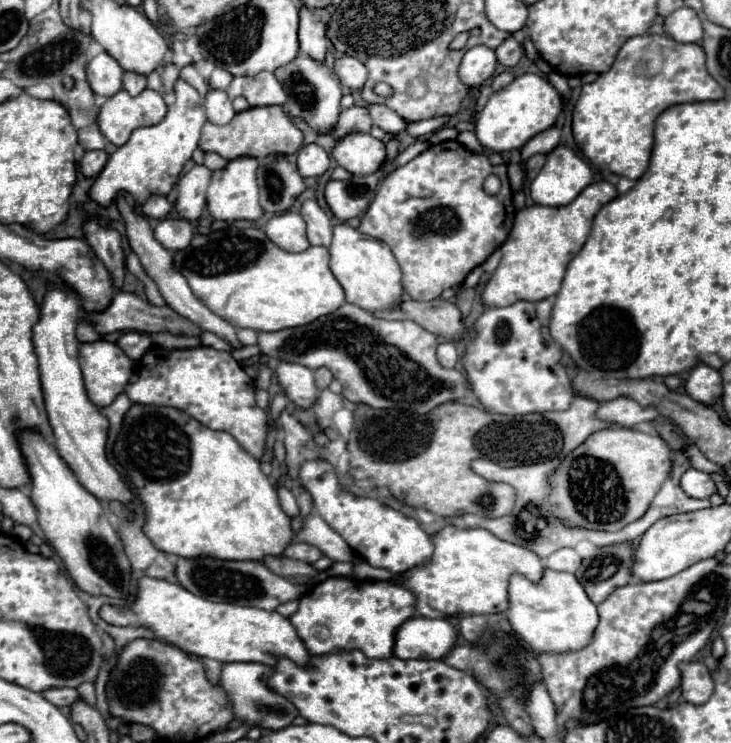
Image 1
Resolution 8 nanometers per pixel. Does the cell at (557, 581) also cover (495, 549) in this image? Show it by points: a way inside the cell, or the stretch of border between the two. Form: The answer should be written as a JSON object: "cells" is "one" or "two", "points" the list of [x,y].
{"cells":"two","points":[[504,614],[510,607],[507,589],[509,588],[511,577],[518,573],[525,576],[529,581],[537,582],[542,580],[543,573],[547,569]]}

